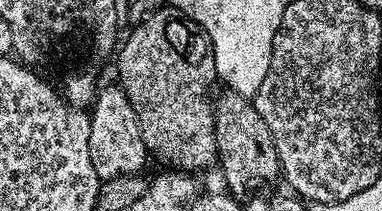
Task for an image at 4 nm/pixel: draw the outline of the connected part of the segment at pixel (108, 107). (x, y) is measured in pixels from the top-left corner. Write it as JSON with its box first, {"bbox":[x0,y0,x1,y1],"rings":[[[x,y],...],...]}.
{"bbox":[90,82,150,181],"rings":[[[112,82],[109,88],[101,87],[97,91],[90,115],[90,162],[94,162],[94,170],[100,175],[101,181],[143,173],[150,153],[142,142],[142,130],[136,121],[134,106],[130,106],[130,98],[126,98],[119,83]]]}

